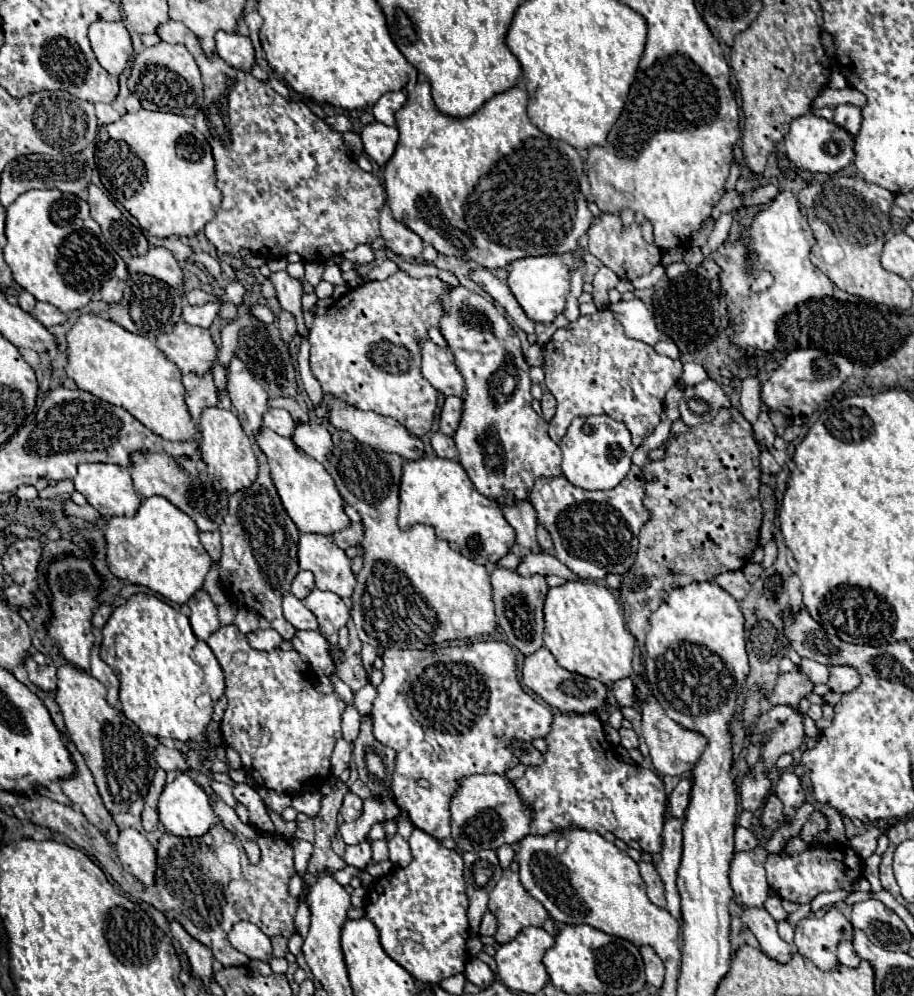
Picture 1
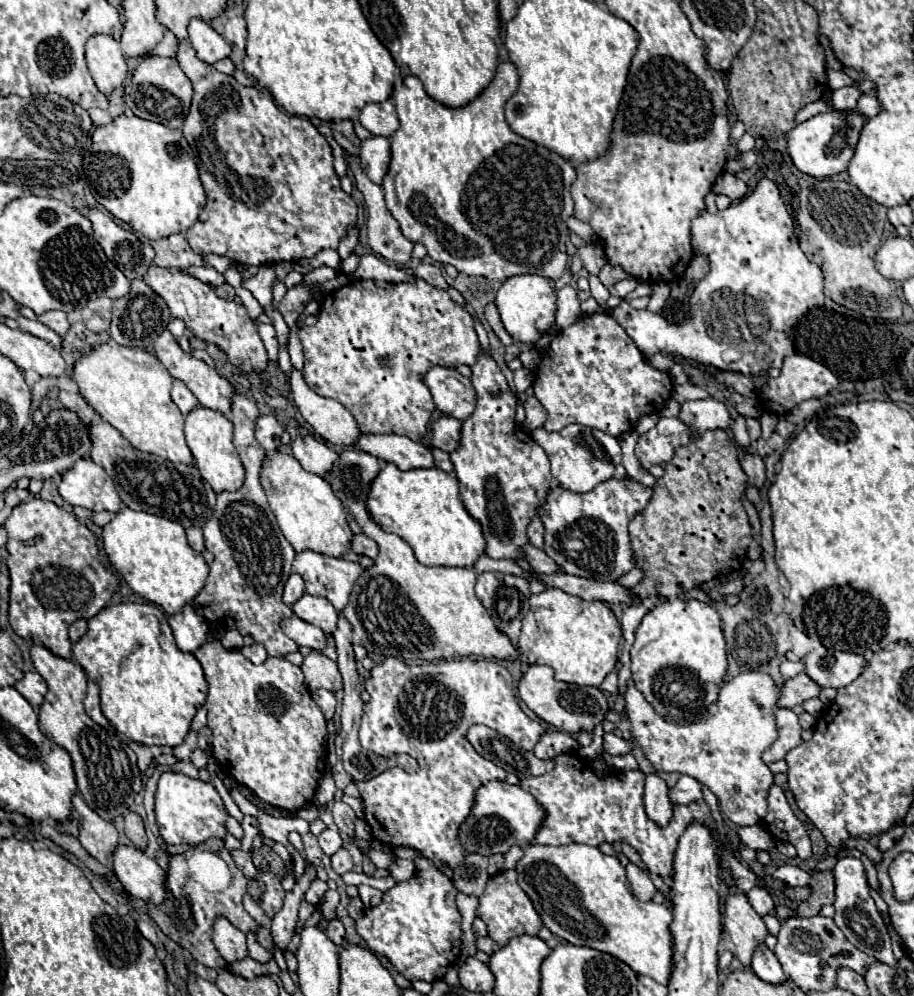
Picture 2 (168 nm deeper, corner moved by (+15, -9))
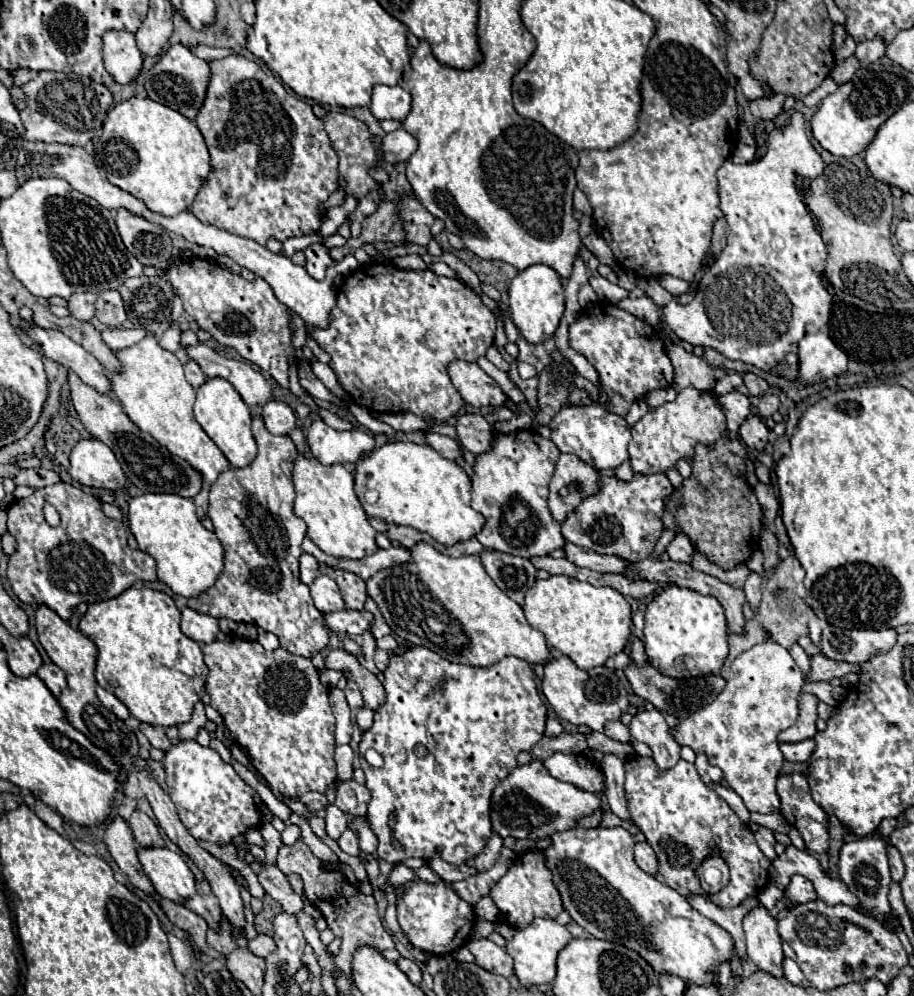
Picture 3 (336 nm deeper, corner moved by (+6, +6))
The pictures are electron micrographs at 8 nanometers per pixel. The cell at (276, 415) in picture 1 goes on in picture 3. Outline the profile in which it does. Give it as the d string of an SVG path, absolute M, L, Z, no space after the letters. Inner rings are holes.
M271 400L263 406L261 412L265 426L271 434L289 434L295 430L295 412L279 400Z

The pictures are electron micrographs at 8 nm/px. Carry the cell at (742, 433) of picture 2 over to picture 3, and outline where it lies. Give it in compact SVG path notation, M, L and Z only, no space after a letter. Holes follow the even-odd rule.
M751 414L739 428L739 436L741 440L753 448L753 450L763 450L765 444L767 444L767 436L769 436L769 430L765 426L765 422L757 416L757 414Z

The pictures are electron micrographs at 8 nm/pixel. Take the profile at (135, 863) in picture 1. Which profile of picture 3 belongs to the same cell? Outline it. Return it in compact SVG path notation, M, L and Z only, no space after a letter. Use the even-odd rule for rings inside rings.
M137 848L137 856L145 876L153 888L167 900L181 904L181 900L193 896L195 876L185 860L169 848Z

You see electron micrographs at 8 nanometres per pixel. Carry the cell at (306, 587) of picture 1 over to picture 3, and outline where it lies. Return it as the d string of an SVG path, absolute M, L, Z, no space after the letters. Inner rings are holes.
M301 554L301 558L299 558L299 570L301 570L301 582L307 584L307 586L311 586L311 582L319 576L319 564L309 554Z

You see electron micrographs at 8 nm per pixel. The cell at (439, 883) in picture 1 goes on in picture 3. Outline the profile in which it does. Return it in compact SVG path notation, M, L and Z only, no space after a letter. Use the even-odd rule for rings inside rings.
M413 880L403 884L403 894L397 900L397 920L403 934L415 948L433 956L443 956L469 942L475 926L475 912L473 906L459 898L449 882L439 880L437 884L429 884L423 880Z

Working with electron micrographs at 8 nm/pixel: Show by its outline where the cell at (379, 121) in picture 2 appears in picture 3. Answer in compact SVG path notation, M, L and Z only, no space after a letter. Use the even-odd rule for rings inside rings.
M373 86L373 102L369 106L377 120L397 120L403 122L411 112L412 98L401 86Z

